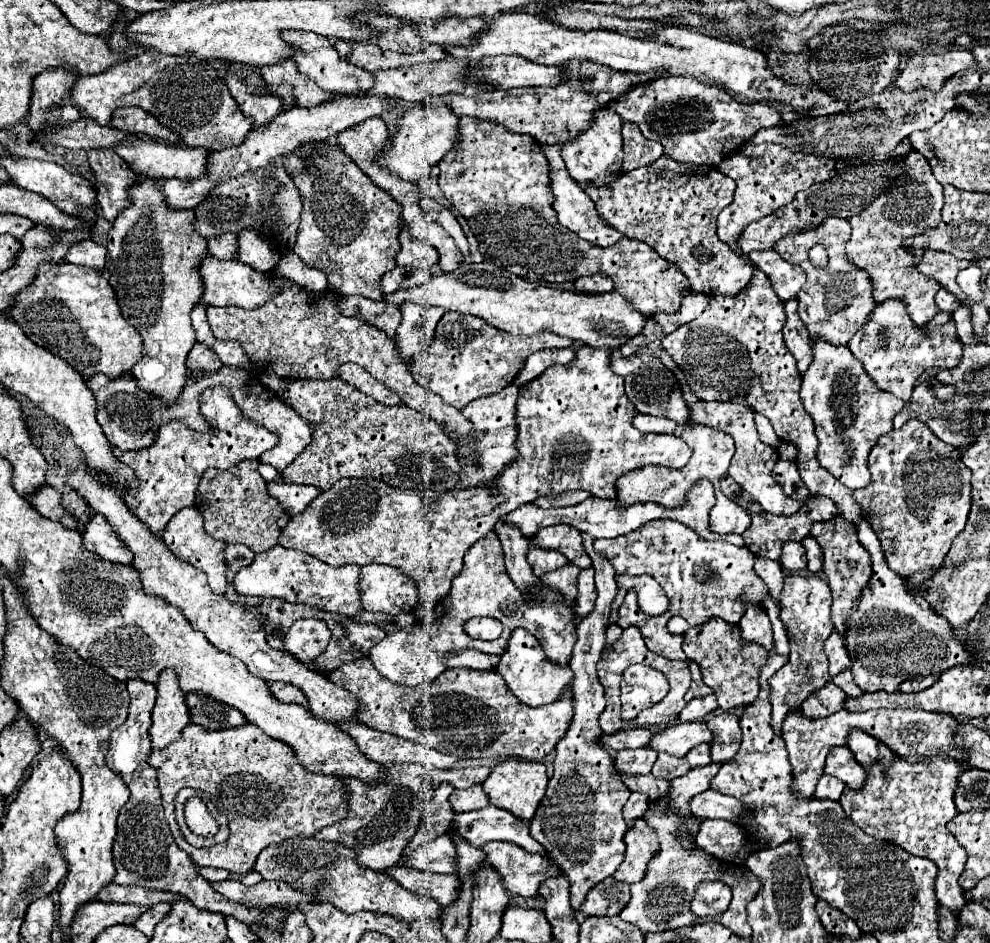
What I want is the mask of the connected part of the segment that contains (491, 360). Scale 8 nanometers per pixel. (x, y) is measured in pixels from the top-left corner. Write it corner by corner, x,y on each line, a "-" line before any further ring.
448,311
438,321
434,339
430,341
426,353
412,361
410,373
418,385
438,393
444,403
462,409
470,401
510,385
528,355
542,349
566,347
574,347
574,341
568,337
556,337
554,333
540,333
536,337
512,337
510,333
488,325
480,317

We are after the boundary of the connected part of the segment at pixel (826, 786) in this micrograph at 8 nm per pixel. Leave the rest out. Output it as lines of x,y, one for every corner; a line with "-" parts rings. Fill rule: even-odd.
822,775
822,777
818,779
818,785
816,785
816,791
814,791
814,797
816,797
816,799
838,801
840,795
842,795
842,789
844,789
844,783
842,783
842,781
836,781
834,777

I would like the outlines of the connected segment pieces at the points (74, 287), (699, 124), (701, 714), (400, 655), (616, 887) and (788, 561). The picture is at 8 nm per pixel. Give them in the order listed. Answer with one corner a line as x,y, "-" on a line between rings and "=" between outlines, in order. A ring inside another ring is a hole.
46,263
46,265
42,265
38,269
36,281
18,295
16,305
10,311
10,317
22,327
22,331
28,335
30,341
34,341
36,345
54,353
56,357
64,359
84,379
88,379
96,373
104,373
110,379
130,375
130,369
142,357
142,337
122,317
114,289
110,287
108,279
100,271
90,269
90,267
78,267
72,263
62,263
62,265
=
656,77
654,81
632,85
626,93
620,93
618,99
610,101
608,109
616,111
624,121
636,123
646,139
662,143
664,155
684,163
714,167
758,129
774,127
782,121
780,113
768,103
742,103
726,89
684,77
=
706,695
706,697
698,697
686,703
686,707
680,711
678,719
680,721
702,721
708,713
716,711
716,695
=
492,531
482,537
476,545
468,549
464,555
464,569
460,575
452,579
452,591
436,605
436,609
425,615
420,622
416,622
410,629
402,629
396,633
386,635
378,645
372,647
370,661
374,667
390,681
398,685
422,685
434,681
444,669
444,657
454,649
480,649
480,651
501,655
508,646
508,639
512,631
518,627
528,629
532,635
538,637
544,653
554,665
566,667
568,657
572,655
572,645
576,643
576,621
572,611
564,605
562,597
556,591
540,587
540,593
534,601
526,601
520,589
512,583
504,569
504,553
498,535
-
560,607
566,609
566,615
560,615
-
476,615
494,615
502,621
500,636
486,644
485,641
472,639
464,633
464,623
-
416,623
422,631
416,633
=
614,877
600,881
586,897
582,911
586,915
616,915
628,903
630,889
626,883
616,883
=
788,541
782,549
782,557
780,563
784,567
784,571
802,571
806,567
806,553
804,547
796,541

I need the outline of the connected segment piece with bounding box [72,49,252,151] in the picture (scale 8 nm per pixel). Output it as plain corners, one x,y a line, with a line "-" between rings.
146,49
144,53
130,57
128,61
118,63
100,75
80,77
78,83
72,87
72,103
100,125
110,125
116,109
140,107
150,115
154,115
172,133
176,133
188,147
206,147
208,151
222,151
226,147
236,147
244,141
244,137
252,129
252,119
240,113
220,71
214,69
210,61
196,59
192,55
164,55
156,49

